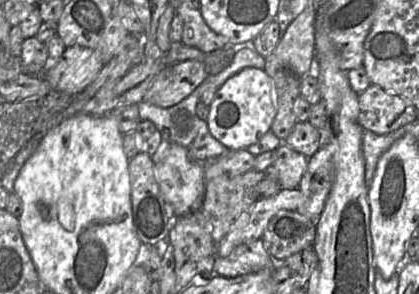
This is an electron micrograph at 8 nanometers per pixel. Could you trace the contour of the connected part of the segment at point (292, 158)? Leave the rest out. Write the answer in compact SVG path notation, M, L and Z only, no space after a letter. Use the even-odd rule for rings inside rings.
M282 142L276 149L276 159L273 165L278 170L278 182L282 189L295 189L298 188L306 171L308 157Z

